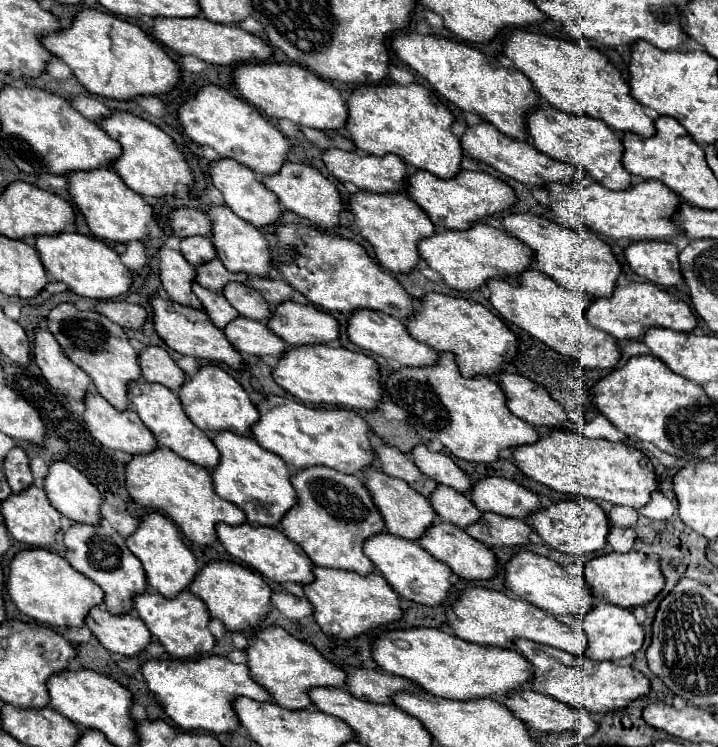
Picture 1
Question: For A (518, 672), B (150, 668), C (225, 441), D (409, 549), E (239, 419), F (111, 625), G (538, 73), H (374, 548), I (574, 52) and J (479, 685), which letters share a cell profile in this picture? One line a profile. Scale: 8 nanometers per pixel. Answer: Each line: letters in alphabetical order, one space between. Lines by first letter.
A J
B
C
D H
E
F
G I

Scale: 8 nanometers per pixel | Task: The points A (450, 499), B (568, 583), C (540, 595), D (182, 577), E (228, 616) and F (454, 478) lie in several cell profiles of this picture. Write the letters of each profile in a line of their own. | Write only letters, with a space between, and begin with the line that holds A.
A
B C
D
E
F

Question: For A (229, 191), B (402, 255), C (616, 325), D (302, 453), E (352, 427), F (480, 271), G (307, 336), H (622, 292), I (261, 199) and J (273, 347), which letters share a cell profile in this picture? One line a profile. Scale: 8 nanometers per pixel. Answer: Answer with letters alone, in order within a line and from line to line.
A I
B
C H
D E
F
G
J

